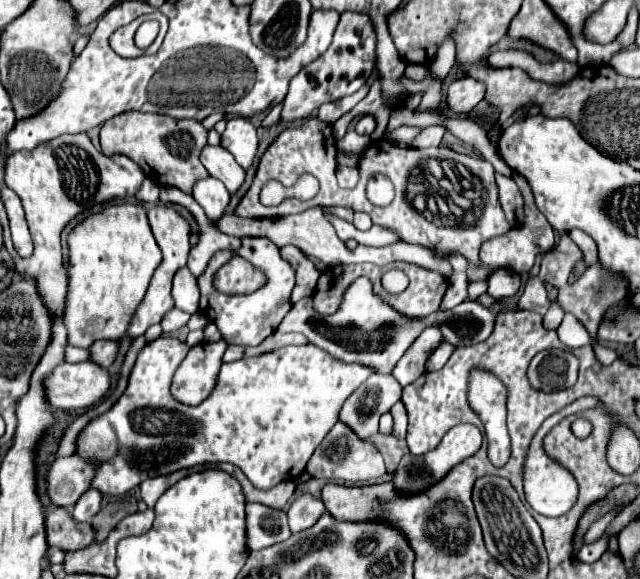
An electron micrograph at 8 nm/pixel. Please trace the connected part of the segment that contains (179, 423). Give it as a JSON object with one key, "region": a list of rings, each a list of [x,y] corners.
{"region":[[[162,335],[158,337],[156,341],[144,345],[144,349],[138,353],[136,357],[136,363],[130,371],[130,377],[128,377],[128,387],[124,389],[124,393],[120,395],[120,399],[102,415],[98,415],[96,419],[92,419],[84,429],[82,433],[78,435],[78,441],[76,441],[76,453],[80,457],[84,457],[86,461],[90,461],[94,465],[94,479],[92,479],[92,489],[98,489],[102,495],[111,495],[121,497],[126,494],[126,491],[138,487],[142,481],[150,479],[150,477],[158,477],[158,475],[170,475],[174,471],[180,471],[180,469],[190,469],[194,465],[198,464],[212,464],[228,462],[234,463],[239,467],[242,472],[250,479],[250,482],[258,489],[266,490],[276,486],[282,481],[296,481],[302,473],[304,473],[304,467],[308,463],[308,459],[312,457],[314,449],[320,445],[320,441],[326,437],[326,433],[334,427],[334,423],[338,421],[338,413],[342,409],[342,403],[350,397],[350,393],[354,393],[354,389],[358,389],[366,377],[372,375],[372,369],[368,367],[362,367],[362,365],[356,365],[356,363],[344,363],[344,361],[338,361],[334,359],[330,353],[318,349],[316,345],[308,343],[308,345],[290,345],[290,347],[282,347],[282,349],[276,349],[272,353],[264,353],[264,355],[258,355],[258,357],[250,357],[250,359],[240,359],[240,361],[234,361],[234,363],[224,363],[220,367],[220,373],[218,373],[218,379],[216,379],[216,385],[212,389],[212,393],[196,407],[190,407],[190,405],[180,405],[176,399],[172,399],[170,395],[170,381],[174,376],[176,369],[179,367],[182,360],[186,357],[189,347],[185,342],[176,339],[176,337],[170,337],[170,335]]]}

